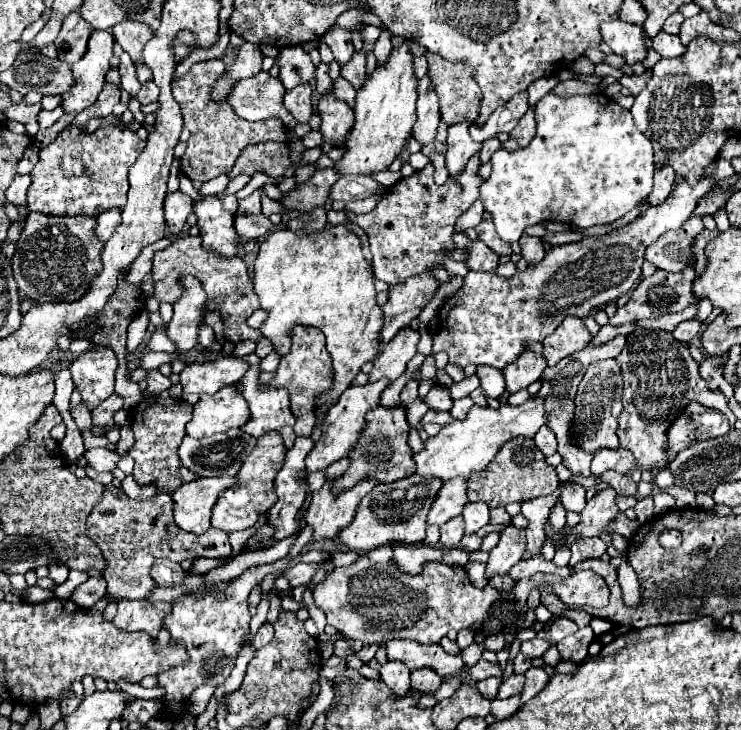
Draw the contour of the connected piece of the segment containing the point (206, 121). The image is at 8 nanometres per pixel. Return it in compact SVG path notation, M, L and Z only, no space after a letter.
M204 60L194 64L180 80L172 82L172 94L176 102L180 104L182 116L184 116L184 126L192 132L188 144L186 144L186 154L180 160L182 172L190 180L198 182L208 182L220 174L228 174L240 152L250 146L250 144L260 144L260 142L288 142L288 128L282 124L278 118L268 118L260 122L246 122L240 120L236 114L232 114L232 108L228 108L228 102L214 102L210 98L212 84L218 80L218 76L224 72L226 64L222 60Z

